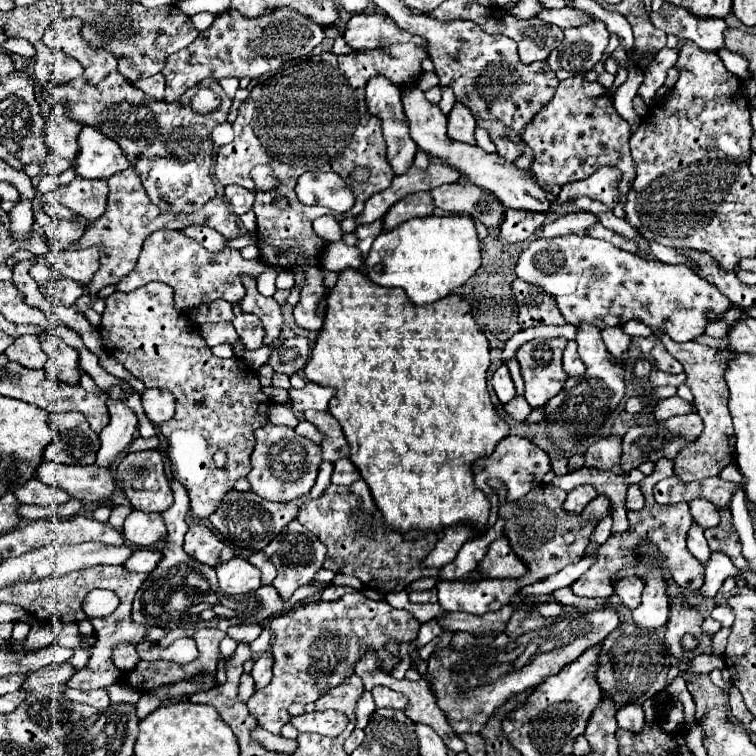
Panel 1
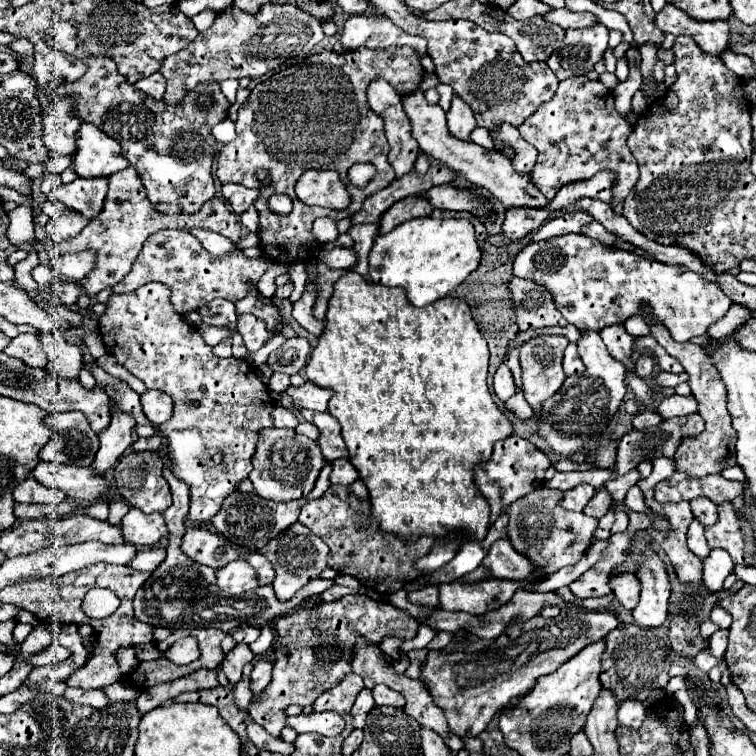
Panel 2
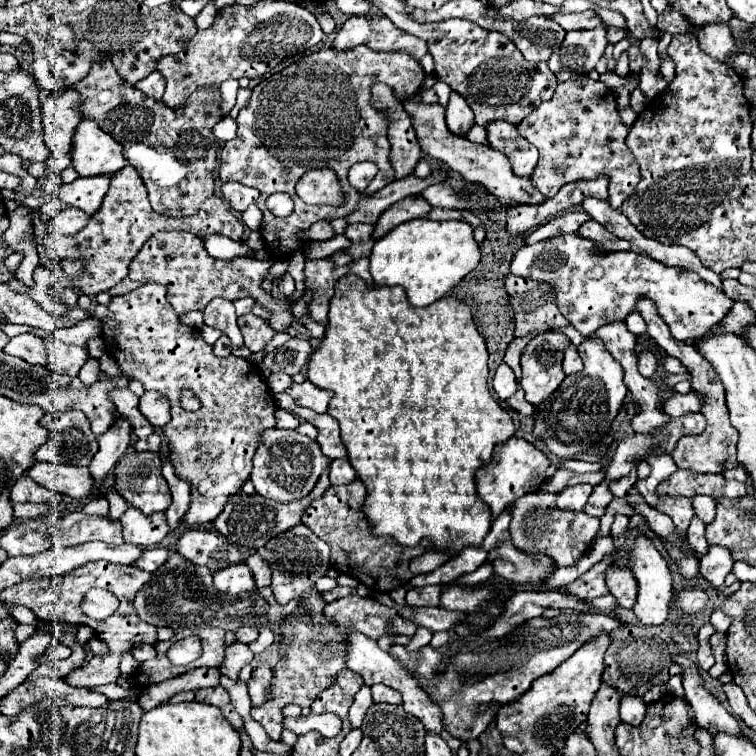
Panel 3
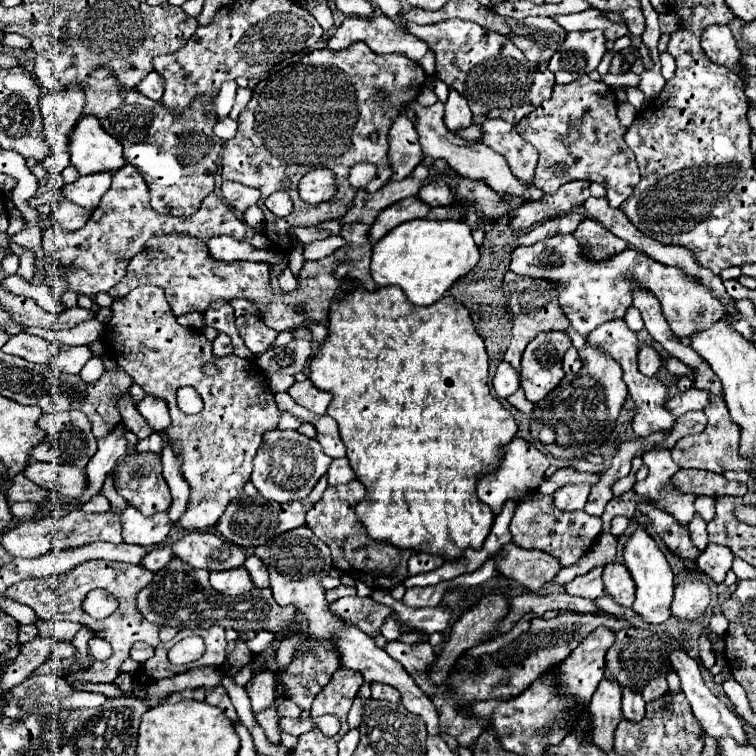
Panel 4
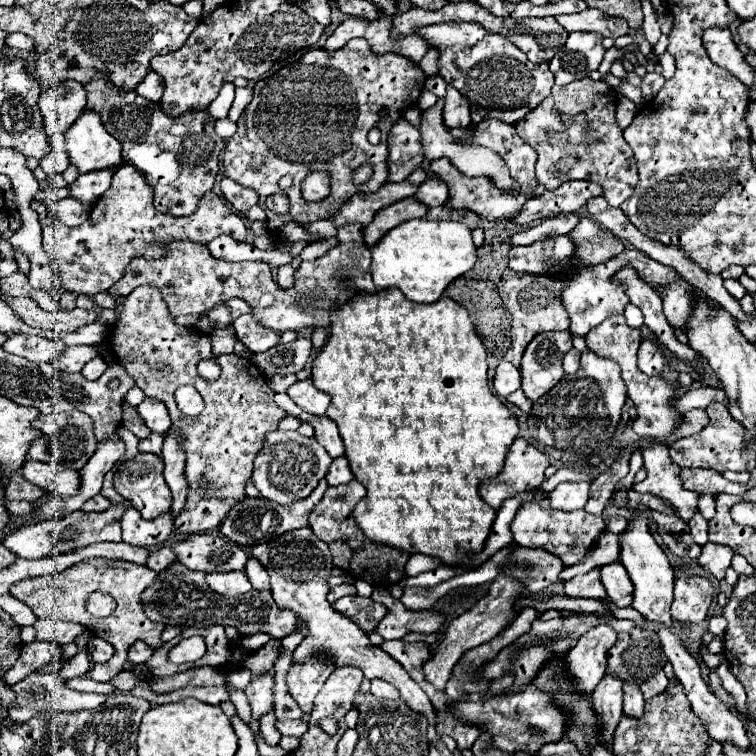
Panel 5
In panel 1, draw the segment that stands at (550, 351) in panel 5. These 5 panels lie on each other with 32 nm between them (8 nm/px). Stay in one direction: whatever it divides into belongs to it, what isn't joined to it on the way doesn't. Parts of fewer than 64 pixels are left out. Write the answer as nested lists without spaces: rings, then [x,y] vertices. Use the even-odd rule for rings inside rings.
[[[552,338],[532,340],[518,348],[516,360],[526,384],[524,398],[530,406],[546,404],[568,380],[568,374],[562,370],[562,350],[566,344],[568,340],[564,338]]]

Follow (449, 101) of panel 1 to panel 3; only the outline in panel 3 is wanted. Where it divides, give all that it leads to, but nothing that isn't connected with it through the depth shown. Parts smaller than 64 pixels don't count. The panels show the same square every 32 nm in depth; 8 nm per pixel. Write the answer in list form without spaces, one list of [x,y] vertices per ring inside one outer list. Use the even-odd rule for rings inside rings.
[[[436,82],[434,84],[434,90],[436,90],[436,94],[438,94],[438,104],[440,106],[448,106],[448,100],[450,100],[450,94],[452,94],[452,88],[448,88],[448,84],[444,84],[444,82]]]

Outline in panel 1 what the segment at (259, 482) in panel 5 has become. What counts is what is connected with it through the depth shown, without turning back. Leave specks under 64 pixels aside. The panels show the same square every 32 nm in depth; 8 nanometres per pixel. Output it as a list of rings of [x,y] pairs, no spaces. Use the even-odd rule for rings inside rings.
[[[268,422],[266,426],[256,430],[256,444],[250,456],[252,470],[246,476],[246,480],[250,482],[250,488],[258,496],[272,502],[288,502],[296,496],[304,496],[310,492],[310,488],[316,482],[316,472],[320,462],[322,462],[320,446],[298,436],[288,426],[276,426]]]

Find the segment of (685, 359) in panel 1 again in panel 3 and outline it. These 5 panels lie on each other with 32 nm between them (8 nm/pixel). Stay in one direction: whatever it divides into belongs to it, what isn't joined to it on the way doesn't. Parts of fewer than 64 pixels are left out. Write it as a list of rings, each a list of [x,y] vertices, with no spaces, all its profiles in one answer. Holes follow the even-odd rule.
[[[640,300],[640,304],[636,304],[636,306],[638,306],[638,312],[642,314],[642,318],[648,324],[648,336],[654,338],[656,344],[660,348],[664,348],[670,356],[678,358],[684,364],[684,368],[692,376],[690,378],[692,390],[702,396],[700,412],[706,419],[706,430],[702,434],[698,434],[698,436],[686,436],[684,440],[680,440],[680,444],[676,446],[676,450],[672,454],[676,466],[680,470],[692,470],[696,474],[708,474],[708,472],[716,474],[716,472],[724,472],[728,468],[740,466],[738,460],[736,460],[738,432],[730,424],[730,416],[728,416],[728,408],[726,408],[726,400],[724,400],[724,386],[722,386],[718,374],[714,372],[712,364],[698,352],[696,346],[686,344],[686,342],[678,342],[678,340],[672,338],[672,334],[668,332],[668,326],[664,324],[664,320],[660,320],[660,316],[656,316],[656,306],[652,304],[652,300]]]

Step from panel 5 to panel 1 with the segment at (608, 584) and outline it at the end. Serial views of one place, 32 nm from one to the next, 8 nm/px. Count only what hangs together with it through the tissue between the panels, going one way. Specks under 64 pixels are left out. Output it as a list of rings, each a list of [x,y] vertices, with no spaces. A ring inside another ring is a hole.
[[[638,576],[616,582],[616,594],[622,600],[622,604],[628,606],[630,610],[634,610],[640,604],[642,590],[644,590],[644,580],[638,578]]]

